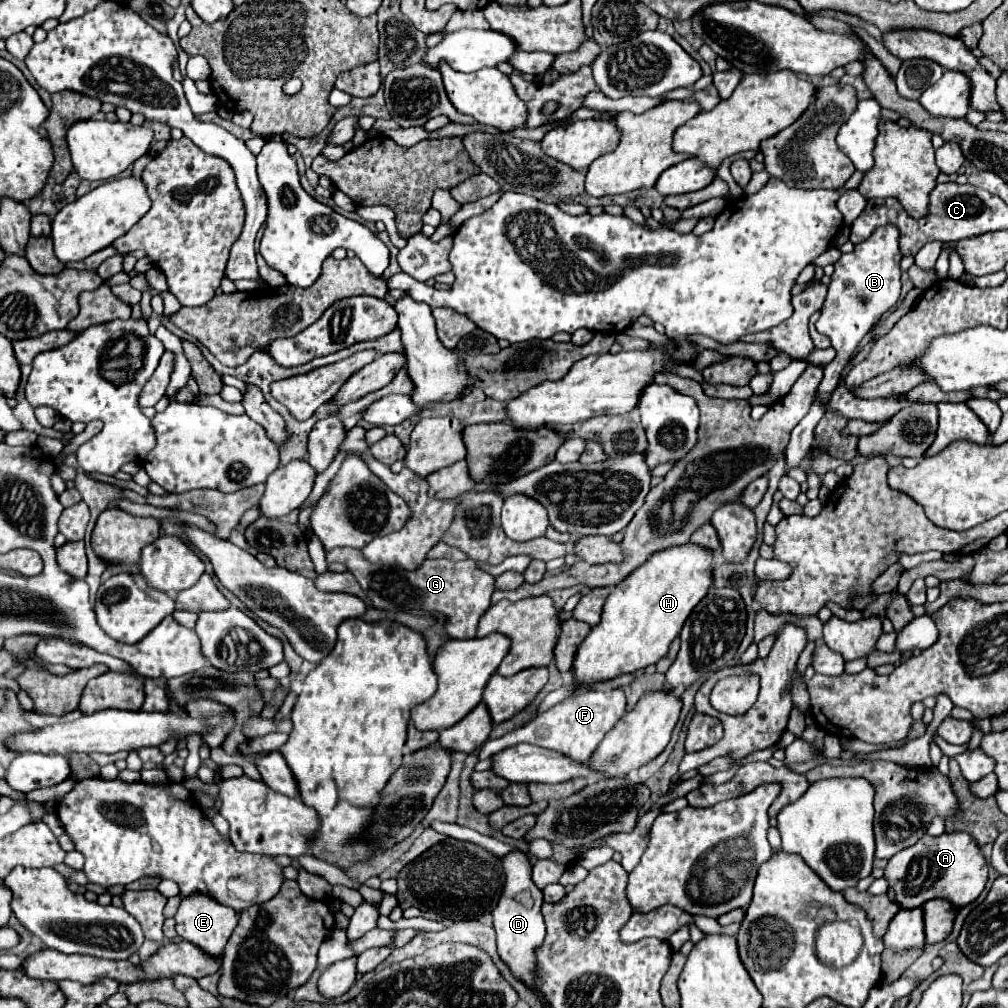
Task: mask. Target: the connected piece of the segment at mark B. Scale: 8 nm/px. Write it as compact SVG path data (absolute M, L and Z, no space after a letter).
M895 225L879 227L867 241L855 245L851 253L843 253L835 263L835 273L831 275L831 283L827 285L827 299L821 307L821 317L815 323L815 329L829 337L831 347L837 351L837 357L823 369L825 377L819 385L817 401L811 405L807 417L799 421L799 425L791 431L791 441L785 451L787 467L797 467L799 461L807 455L813 443L813 429L823 417L823 407L829 401L831 391L839 383L843 367L849 363L861 339L871 331L871 327L881 319L885 311L889 311L899 301L901 291L901 263L903 255L899 251L899 229Z

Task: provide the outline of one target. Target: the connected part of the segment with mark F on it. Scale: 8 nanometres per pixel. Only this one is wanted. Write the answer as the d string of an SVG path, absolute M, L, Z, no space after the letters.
M621 689L613 691L585 691L585 693L575 693L567 697L565 701L557 703L555 707L547 709L545 713L539 713L533 721L527 725L499 737L499 739L489 739L481 749L479 749L479 759L489 759L491 755L503 751L505 747L517 745L517 743L531 743L539 745L543 749L553 749L577 763L585 763L599 741L603 741L605 733L609 733L615 723L623 717L625 713L625 695Z

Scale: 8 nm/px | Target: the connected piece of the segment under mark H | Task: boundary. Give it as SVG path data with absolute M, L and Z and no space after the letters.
M687 543L655 553L645 565L621 581L605 601L599 625L591 627L575 653L573 683L577 687L591 687L621 673L645 669L665 657L685 619L711 587L711 559L713 553L709 549Z

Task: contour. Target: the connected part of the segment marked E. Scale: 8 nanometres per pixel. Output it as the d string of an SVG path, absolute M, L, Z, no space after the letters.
M189 895L189 897L183 897L181 901L181 907L175 915L175 921L177 921L177 935L183 939L183 941L189 941L193 945L197 945L201 951L205 951L207 955L211 957L221 957L223 955L223 949L225 949L225 943L227 939L231 937L235 925L237 925L237 913L229 907L223 907L219 905L215 899L207 897L207 895Z

